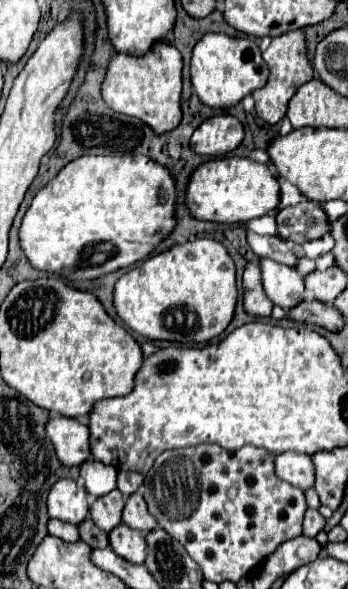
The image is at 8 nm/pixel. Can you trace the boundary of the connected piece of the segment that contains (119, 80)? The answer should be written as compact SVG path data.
M157 42L145 56L117 54L109 62L109 70L103 82L103 100L119 114L143 120L157 136L171 132L179 126L181 112L181 70L183 58L169 42Z

